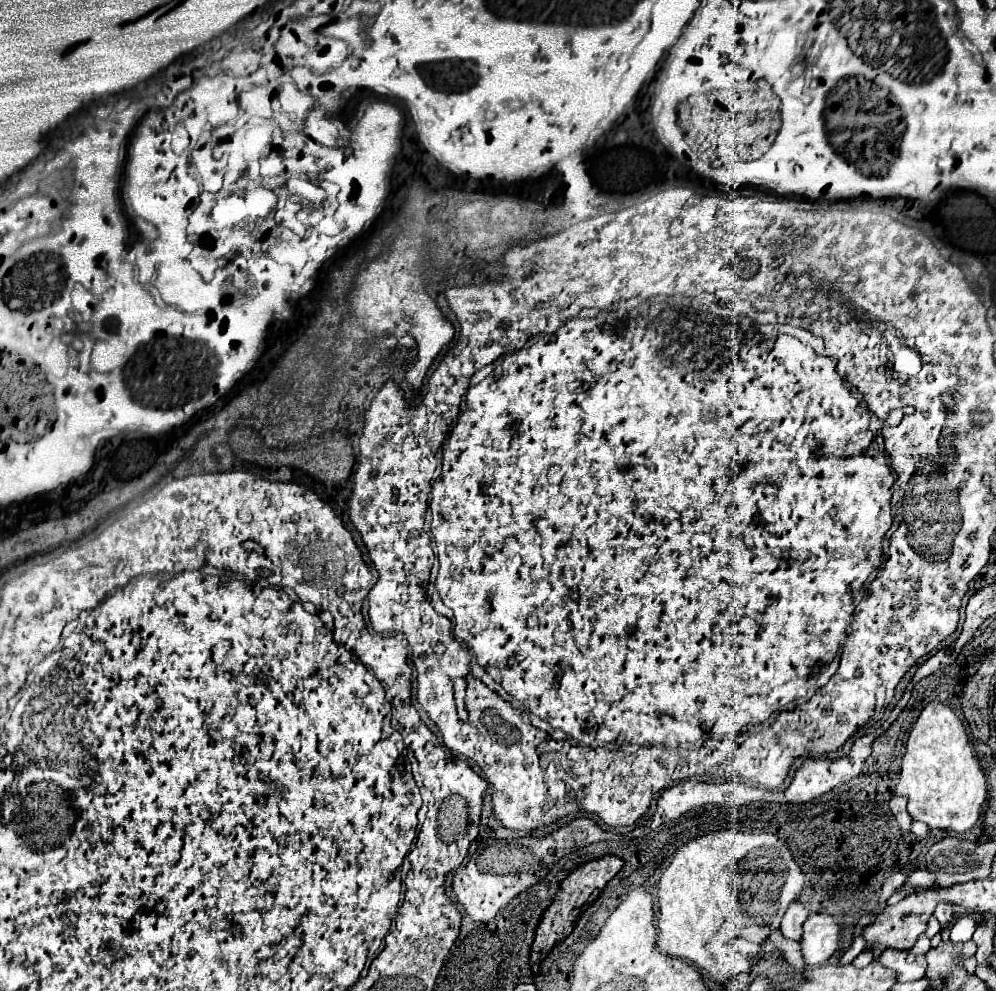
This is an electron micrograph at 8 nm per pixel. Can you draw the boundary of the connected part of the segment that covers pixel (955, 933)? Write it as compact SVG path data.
M966 916L966 918L960 918L960 920L954 924L954 928L950 930L950 938L952 938L952 940L970 940L974 930L976 930L976 920L974 920L974 916Z

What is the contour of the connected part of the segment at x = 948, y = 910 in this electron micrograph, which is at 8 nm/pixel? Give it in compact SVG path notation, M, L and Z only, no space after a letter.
M940 904L940 906L936 908L934 916L938 918L938 922L940 922L942 930L946 930L946 928L950 926L950 922L954 920L954 910L952 910L952 906L950 906L950 904Z

